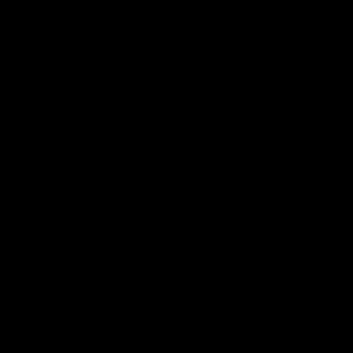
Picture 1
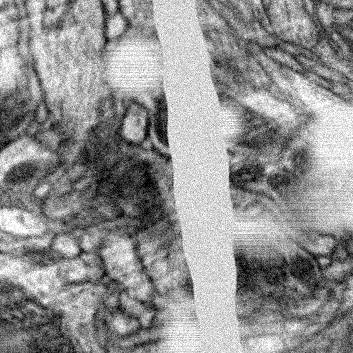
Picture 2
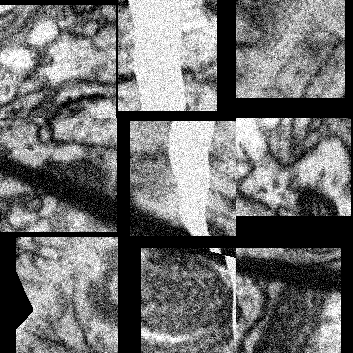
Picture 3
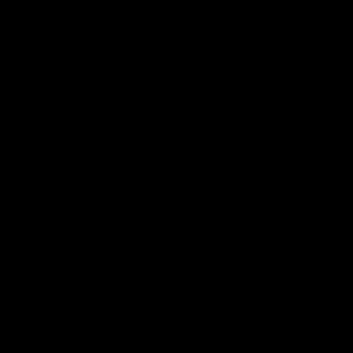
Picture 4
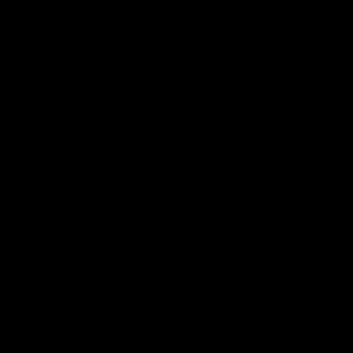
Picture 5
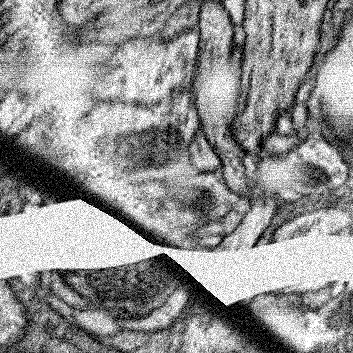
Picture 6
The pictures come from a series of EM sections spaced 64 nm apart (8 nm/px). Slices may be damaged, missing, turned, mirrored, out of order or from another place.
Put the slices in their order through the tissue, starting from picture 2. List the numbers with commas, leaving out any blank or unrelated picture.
2, 6, 3

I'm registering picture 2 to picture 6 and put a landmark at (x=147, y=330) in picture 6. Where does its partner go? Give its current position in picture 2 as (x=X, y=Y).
(x=249, y=337)

